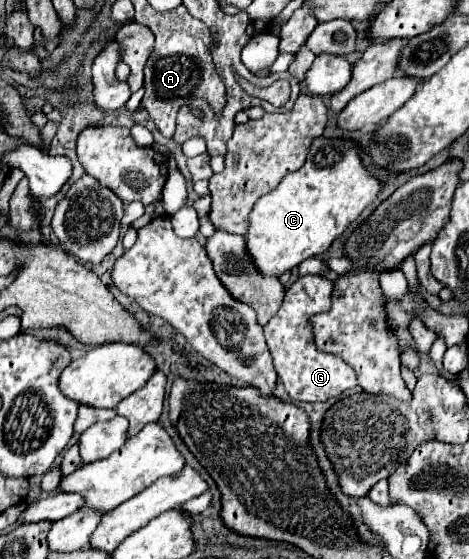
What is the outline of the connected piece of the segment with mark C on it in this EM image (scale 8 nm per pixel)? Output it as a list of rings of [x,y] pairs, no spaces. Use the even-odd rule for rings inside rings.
[[[316,138],[302,170],[288,174],[280,186],[262,196],[248,216],[246,252],[264,276],[282,276],[312,256],[324,254],[330,244],[372,204],[382,190],[364,166],[354,142]]]

